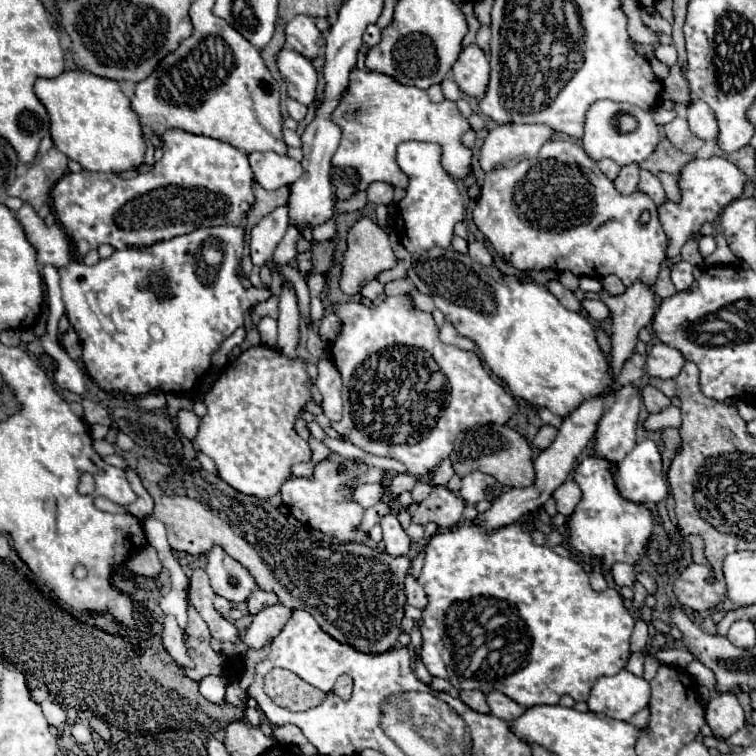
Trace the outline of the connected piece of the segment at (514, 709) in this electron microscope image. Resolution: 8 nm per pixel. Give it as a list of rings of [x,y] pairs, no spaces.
[[[490,691],[488,693],[488,705],[490,705],[490,713],[512,723],[514,719],[518,719],[526,709],[522,705],[518,705],[516,701],[508,699],[504,693],[500,691]]]

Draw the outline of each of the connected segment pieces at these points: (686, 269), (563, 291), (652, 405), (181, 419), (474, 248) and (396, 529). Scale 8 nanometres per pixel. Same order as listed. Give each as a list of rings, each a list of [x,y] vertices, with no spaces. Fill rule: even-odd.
[[[680,261],[680,263],[674,265],[674,269],[672,269],[672,283],[674,283],[674,287],[678,291],[684,291],[684,289],[688,289],[694,283],[692,271],[694,271],[694,267],[690,263],[686,263],[686,261]]]
[[[550,281],[550,283],[548,283],[548,291],[550,291],[566,309],[570,309],[570,311],[574,311],[574,313],[582,313],[582,311],[584,311],[582,305],[580,305],[580,301],[576,299],[576,295],[574,295],[570,289],[566,289],[560,281]]]
[[[646,385],[646,387],[642,389],[642,403],[644,403],[644,407],[648,409],[648,413],[656,413],[656,411],[668,407],[668,405],[670,405],[670,399],[668,399],[662,391],[658,391],[656,387]]]
[[[180,411],[180,413],[178,413],[178,429],[180,429],[188,439],[194,439],[194,437],[196,437],[198,425],[200,425],[200,419],[198,419],[192,411]]]
[[[470,237],[470,253],[468,253],[476,263],[480,263],[480,265],[484,265],[484,267],[494,267],[494,259],[492,259],[492,255],[488,253],[488,249],[482,245],[482,243],[478,243],[474,237]]]
[[[394,513],[386,515],[382,521],[380,521],[380,527],[384,531],[384,543],[386,543],[386,553],[392,555],[392,557],[398,557],[398,555],[406,555],[412,547],[412,541],[408,537],[408,533],[402,529],[400,521],[396,519]]]

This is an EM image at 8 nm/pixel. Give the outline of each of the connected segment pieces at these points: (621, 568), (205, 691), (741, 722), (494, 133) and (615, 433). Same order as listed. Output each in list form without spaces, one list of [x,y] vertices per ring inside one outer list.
[[[614,563],[612,575],[614,575],[614,581],[618,587],[624,587],[624,585],[632,587],[634,585],[634,567],[628,563]]]
[[[212,675],[204,677],[200,681],[200,693],[216,705],[226,703],[226,685],[220,681],[220,677],[212,677]]]
[[[716,693],[706,707],[706,723],[718,737],[726,739],[746,725],[746,715],[732,693]]]
[[[504,123],[490,129],[482,151],[480,151],[480,167],[484,171],[498,169],[508,165],[510,161],[536,157],[540,147],[550,141],[556,131],[548,125],[514,125]]]
[[[634,385],[620,387],[614,397],[614,403],[598,421],[594,437],[596,457],[616,465],[634,449],[638,411],[640,411],[638,389]]]

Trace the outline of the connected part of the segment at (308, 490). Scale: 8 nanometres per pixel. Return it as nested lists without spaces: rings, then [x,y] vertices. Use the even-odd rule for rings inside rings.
[[[330,453],[328,459],[320,461],[312,473],[312,479],[306,477],[292,477],[288,479],[282,489],[282,503],[290,509],[290,513],[304,525],[322,531],[328,538],[340,541],[356,541],[364,543],[370,535],[360,529],[360,521],[364,515],[364,507],[352,499],[352,487],[346,483],[365,474],[368,466],[358,459],[346,459],[338,453]],[[345,466],[344,470],[338,470]]]

